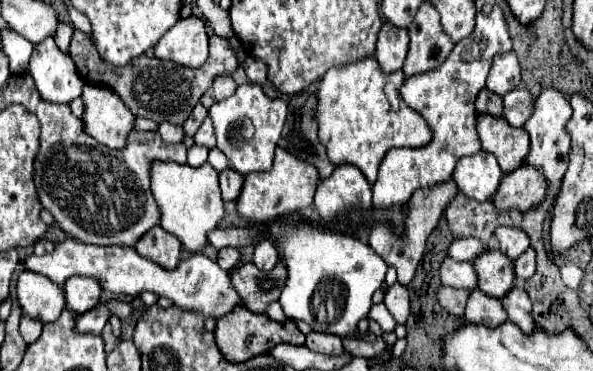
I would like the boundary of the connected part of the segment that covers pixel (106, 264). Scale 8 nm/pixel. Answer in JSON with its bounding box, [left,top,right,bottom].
[20,238,244,322]

